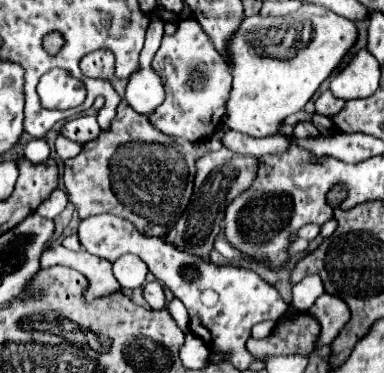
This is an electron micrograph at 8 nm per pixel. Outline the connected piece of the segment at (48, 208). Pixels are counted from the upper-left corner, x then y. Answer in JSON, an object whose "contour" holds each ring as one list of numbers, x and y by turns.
{"contour":[[56,188,56,190,38,206,36,212,40,212,40,216,44,216,44,218,56,218,56,216,64,210,66,204,68,204,66,192,60,190,60,188]]}

